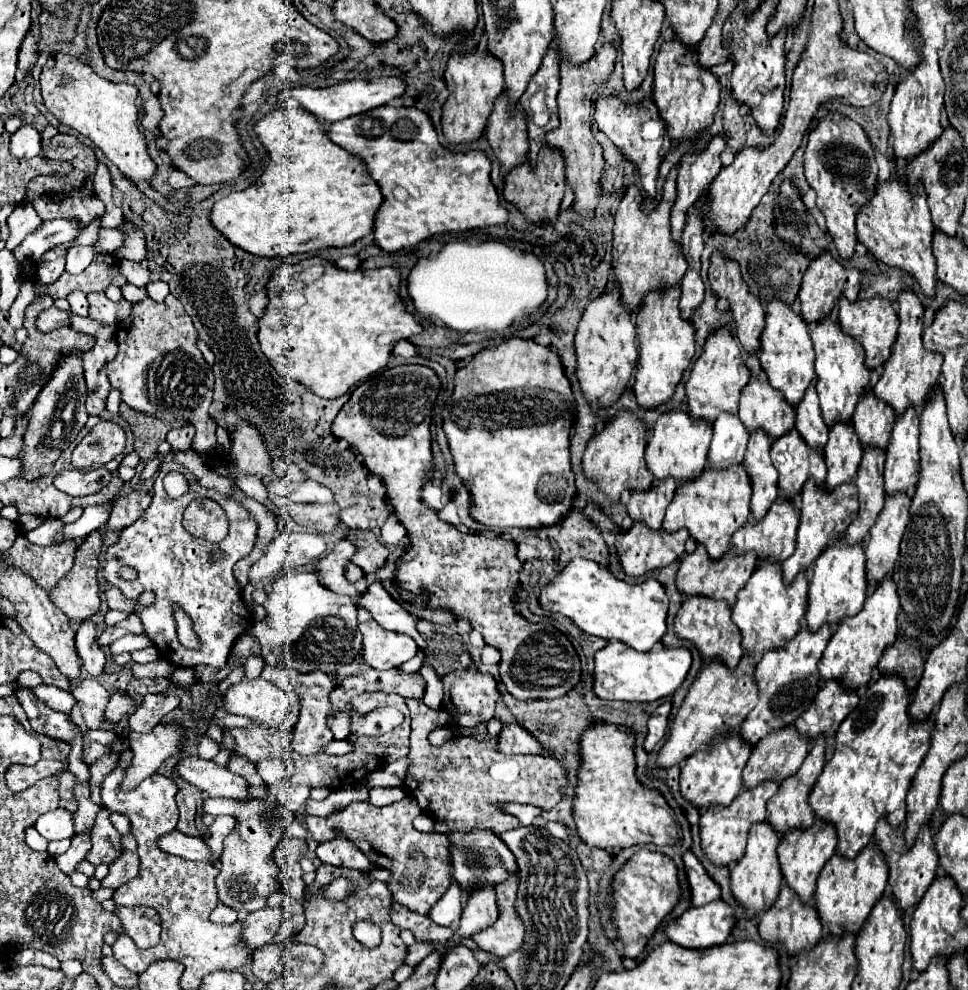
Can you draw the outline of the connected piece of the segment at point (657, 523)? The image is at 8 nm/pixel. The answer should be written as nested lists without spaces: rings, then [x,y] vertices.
[[[664,478],[650,486],[648,490],[638,490],[634,488],[630,492],[630,500],[626,504],[628,514],[634,522],[644,522],[650,528],[660,528],[664,510],[670,504],[672,496],[676,490],[676,480],[674,478]]]

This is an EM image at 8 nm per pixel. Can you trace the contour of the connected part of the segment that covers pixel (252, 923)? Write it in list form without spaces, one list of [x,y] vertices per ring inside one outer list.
[[[282,906],[262,908],[262,910],[256,910],[256,912],[248,914],[246,920],[244,920],[244,924],[246,924],[244,926],[246,946],[254,946],[254,948],[266,946],[274,938],[274,934],[280,930],[282,914],[284,914]]]

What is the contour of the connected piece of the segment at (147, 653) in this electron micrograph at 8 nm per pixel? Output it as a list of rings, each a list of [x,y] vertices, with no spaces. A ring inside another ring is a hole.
[[[154,645],[143,650],[137,650],[134,652],[134,662],[140,664],[155,662],[159,658],[160,653],[158,652],[158,649]]]

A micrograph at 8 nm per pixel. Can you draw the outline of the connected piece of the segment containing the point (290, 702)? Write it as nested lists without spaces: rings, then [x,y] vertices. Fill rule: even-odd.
[[[242,678],[242,682],[234,684],[228,688],[228,694],[224,696],[224,710],[228,710],[230,714],[240,714],[240,716],[250,716],[252,720],[256,720],[258,724],[266,726],[266,728],[278,728],[284,732],[290,732],[296,726],[298,714],[300,714],[300,694],[296,688],[278,688],[276,684],[264,680],[264,678],[256,678],[256,680],[248,680]]]

